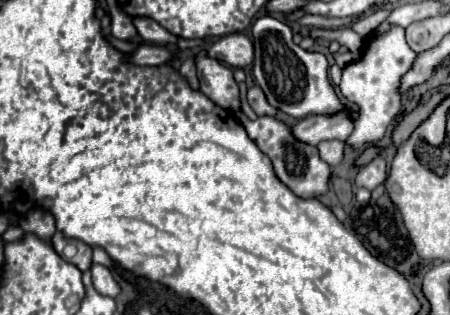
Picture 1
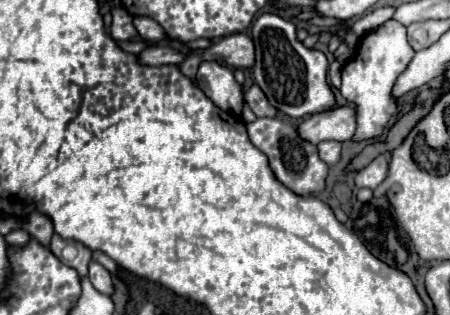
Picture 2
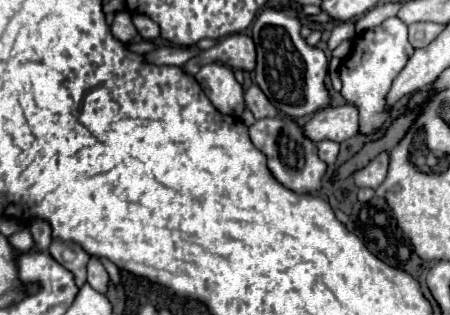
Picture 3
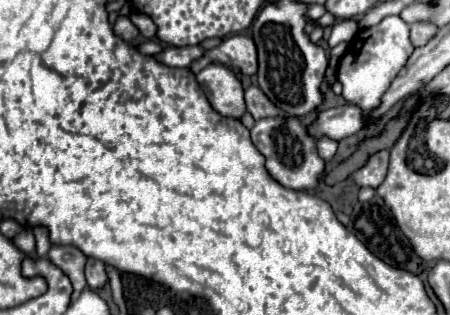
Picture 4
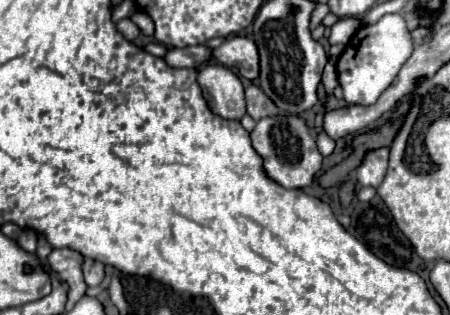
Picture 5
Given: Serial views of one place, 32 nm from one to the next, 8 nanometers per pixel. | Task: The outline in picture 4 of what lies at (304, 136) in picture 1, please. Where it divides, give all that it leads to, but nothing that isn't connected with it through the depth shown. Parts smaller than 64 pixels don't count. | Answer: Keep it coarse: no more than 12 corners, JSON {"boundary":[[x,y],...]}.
{"boundary":[[354,104],[318,110],[308,126],[314,140],[338,142],[364,126]]}

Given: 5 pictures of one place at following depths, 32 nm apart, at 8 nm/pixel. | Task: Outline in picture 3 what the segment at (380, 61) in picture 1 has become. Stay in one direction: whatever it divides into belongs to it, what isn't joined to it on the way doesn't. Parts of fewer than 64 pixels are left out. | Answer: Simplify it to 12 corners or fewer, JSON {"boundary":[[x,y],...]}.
{"boundary":[[398,18],[356,36],[340,66],[358,134],[390,118],[386,94],[410,60]]}

